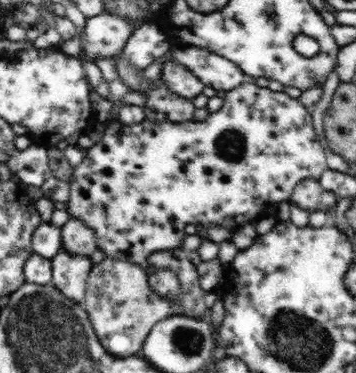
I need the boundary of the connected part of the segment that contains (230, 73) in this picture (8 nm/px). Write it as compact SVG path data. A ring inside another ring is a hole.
M172 47L171 55L203 84L215 90L233 90L248 79L237 64L207 49Z

